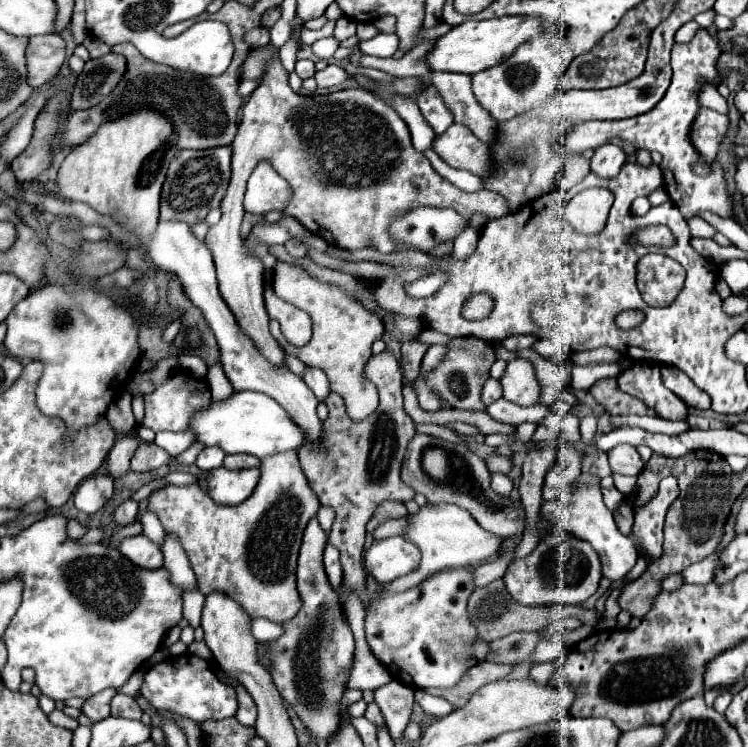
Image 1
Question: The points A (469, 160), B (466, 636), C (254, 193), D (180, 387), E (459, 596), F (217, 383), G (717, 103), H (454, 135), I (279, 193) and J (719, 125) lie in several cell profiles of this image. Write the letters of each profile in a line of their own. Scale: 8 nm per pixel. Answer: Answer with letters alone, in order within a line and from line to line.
A H
B E
C I
D
F
G
J

